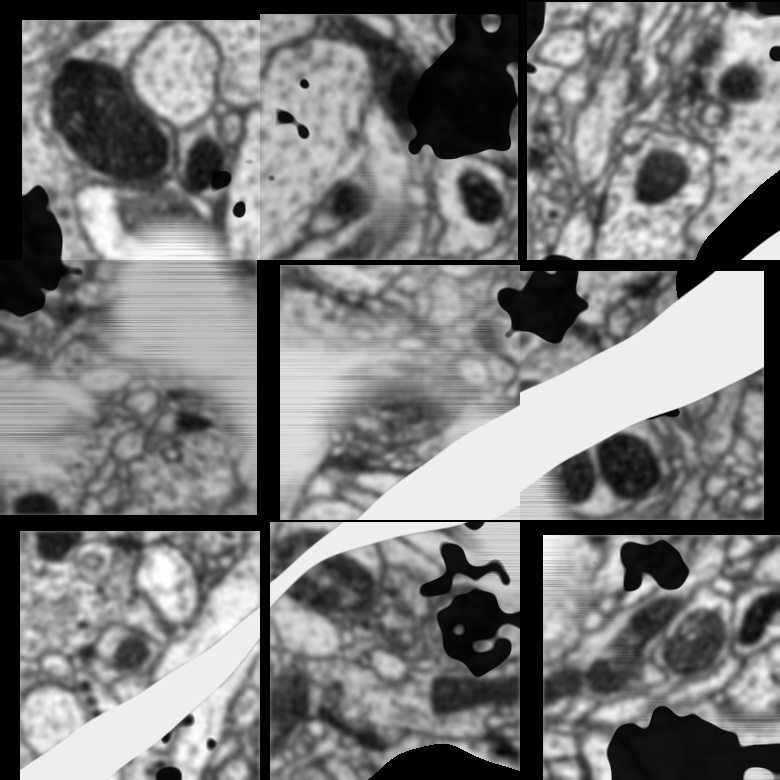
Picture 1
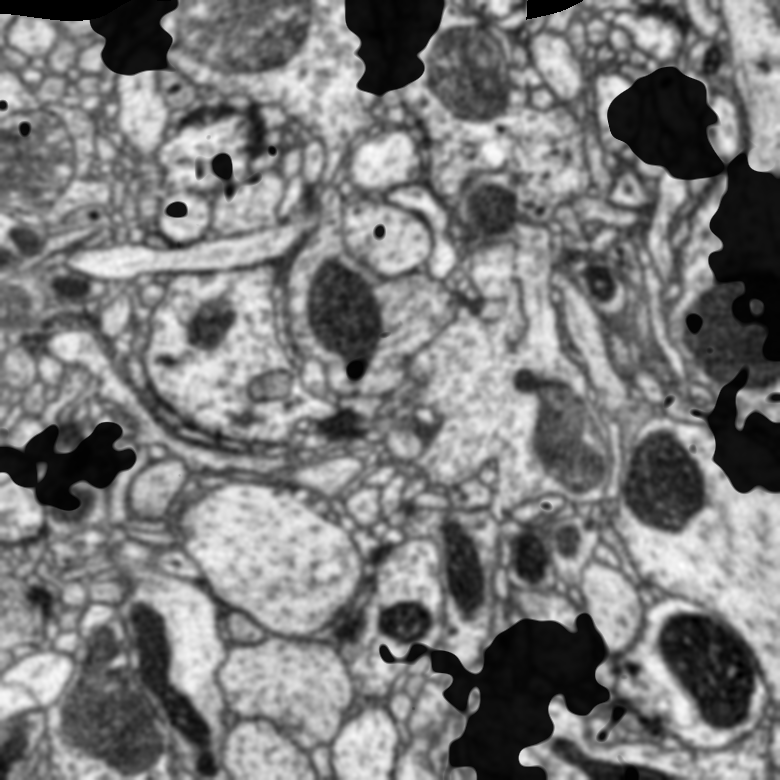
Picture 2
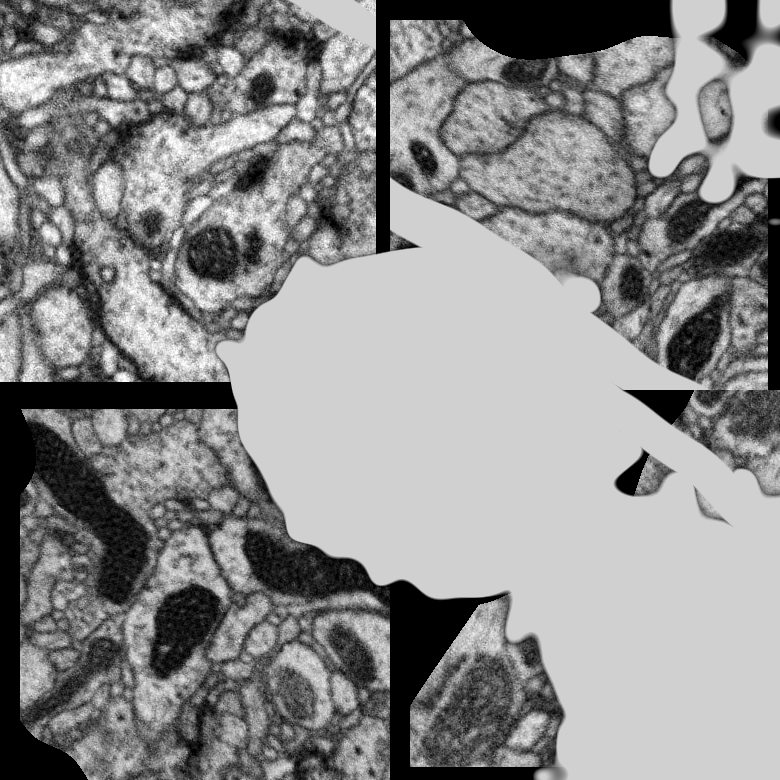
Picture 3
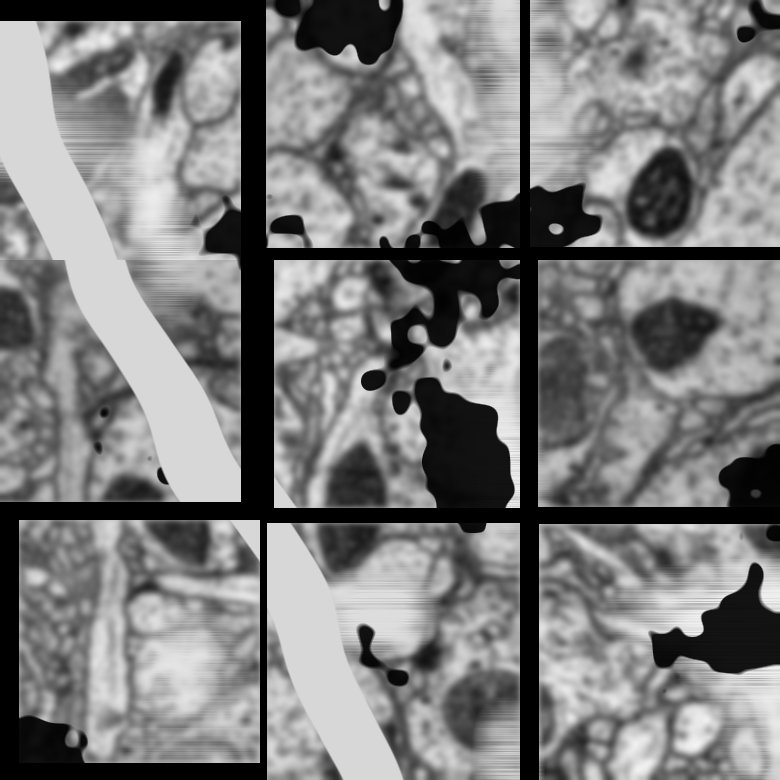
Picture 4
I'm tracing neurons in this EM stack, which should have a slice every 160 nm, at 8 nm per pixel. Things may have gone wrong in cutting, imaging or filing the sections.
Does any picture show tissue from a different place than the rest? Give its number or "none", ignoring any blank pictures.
none

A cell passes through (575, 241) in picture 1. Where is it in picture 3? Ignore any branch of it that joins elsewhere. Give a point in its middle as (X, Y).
(161, 161)

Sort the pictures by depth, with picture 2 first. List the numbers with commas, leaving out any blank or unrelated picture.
2, 4, 3, 1

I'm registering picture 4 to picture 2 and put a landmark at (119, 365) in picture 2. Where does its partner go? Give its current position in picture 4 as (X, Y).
(53, 472)

